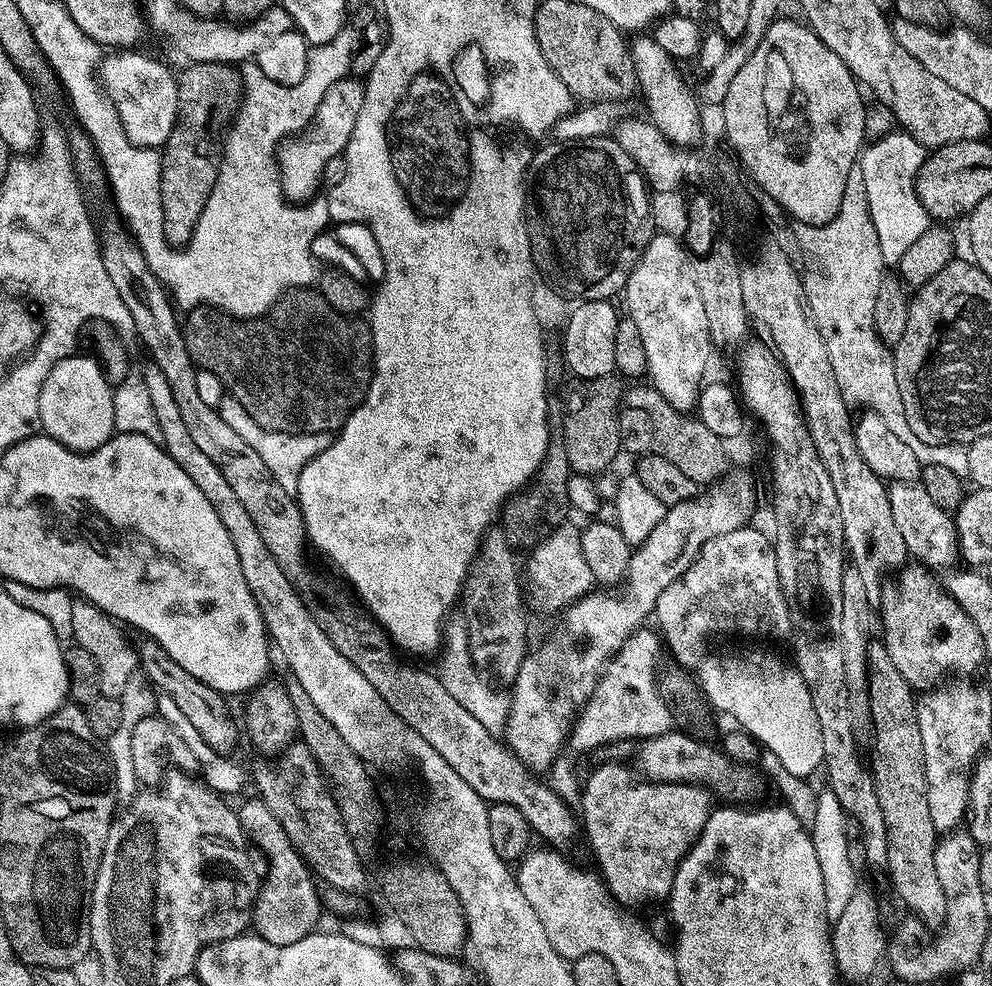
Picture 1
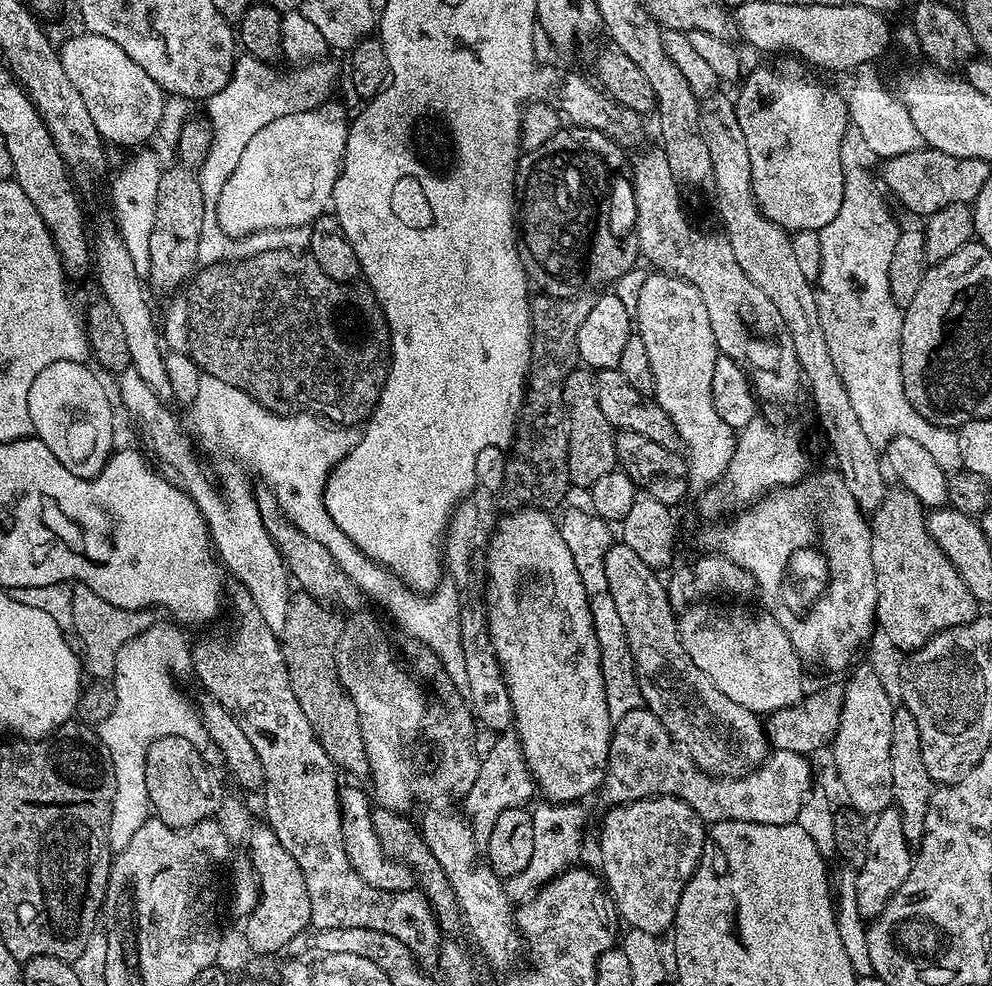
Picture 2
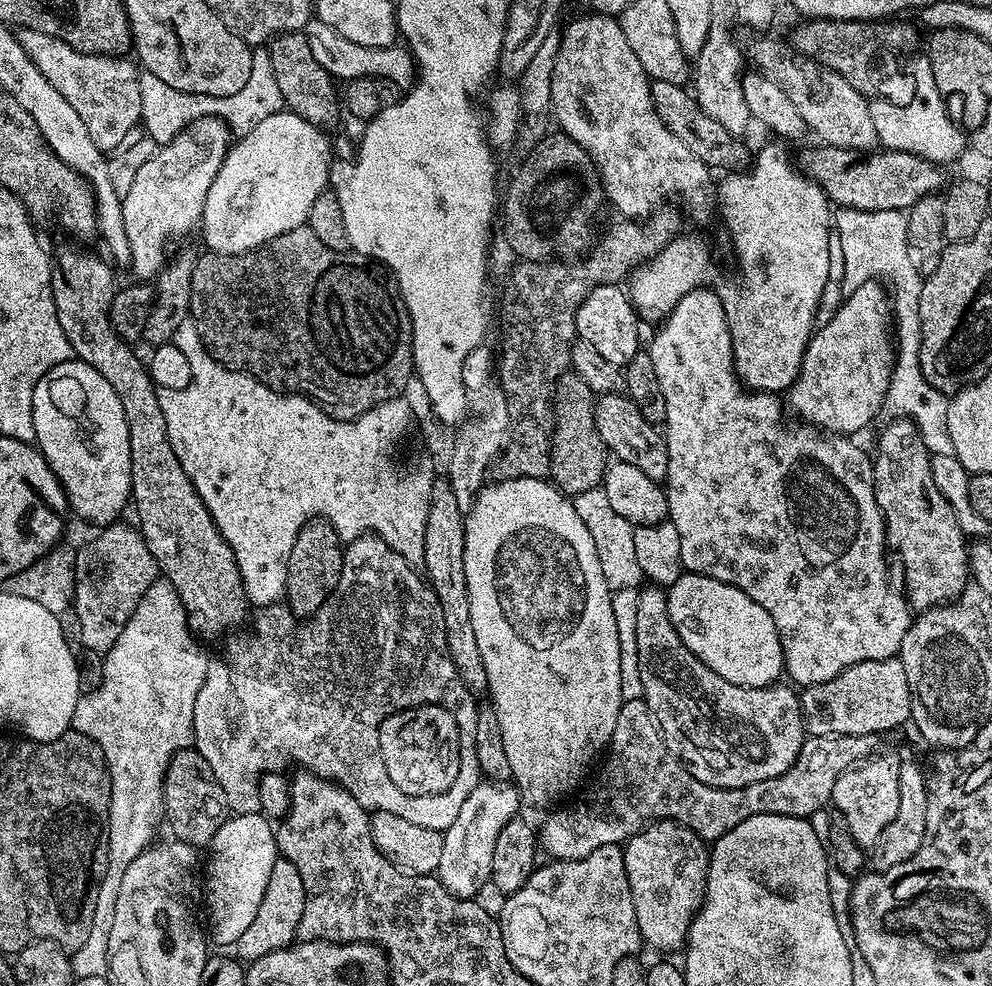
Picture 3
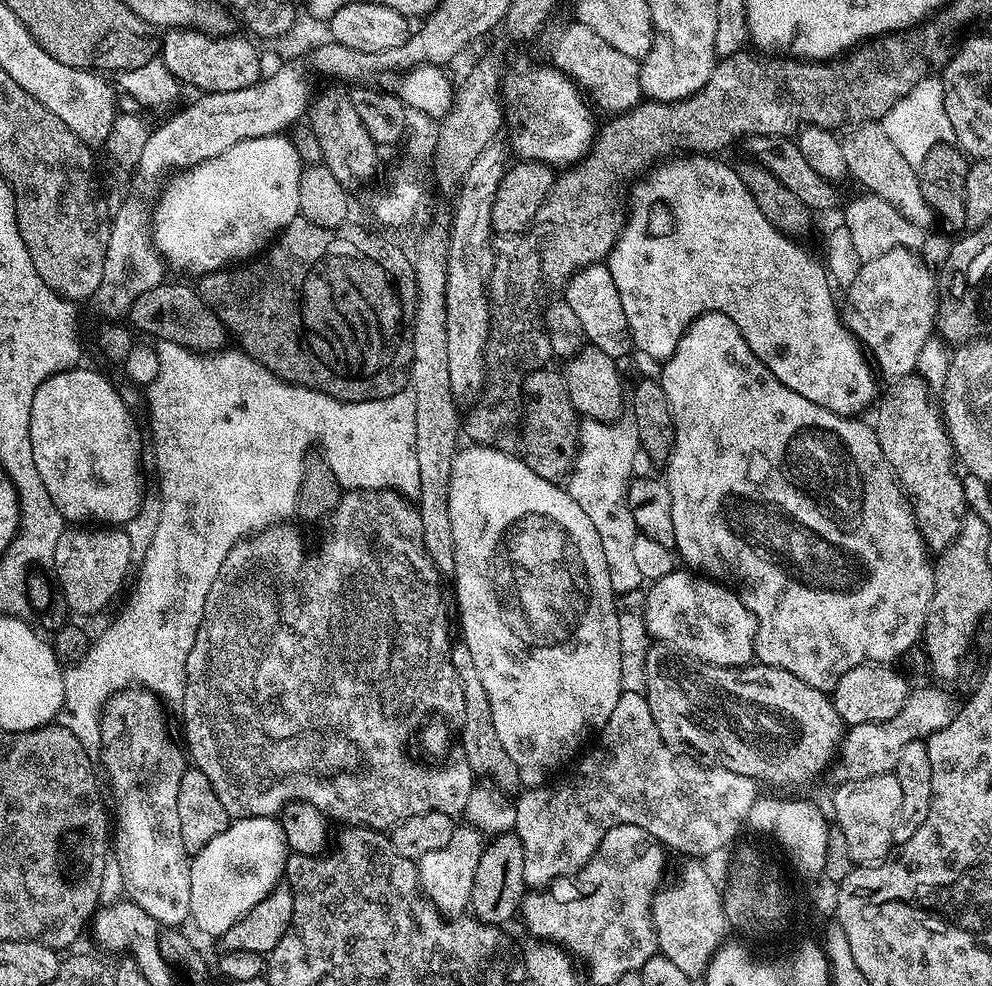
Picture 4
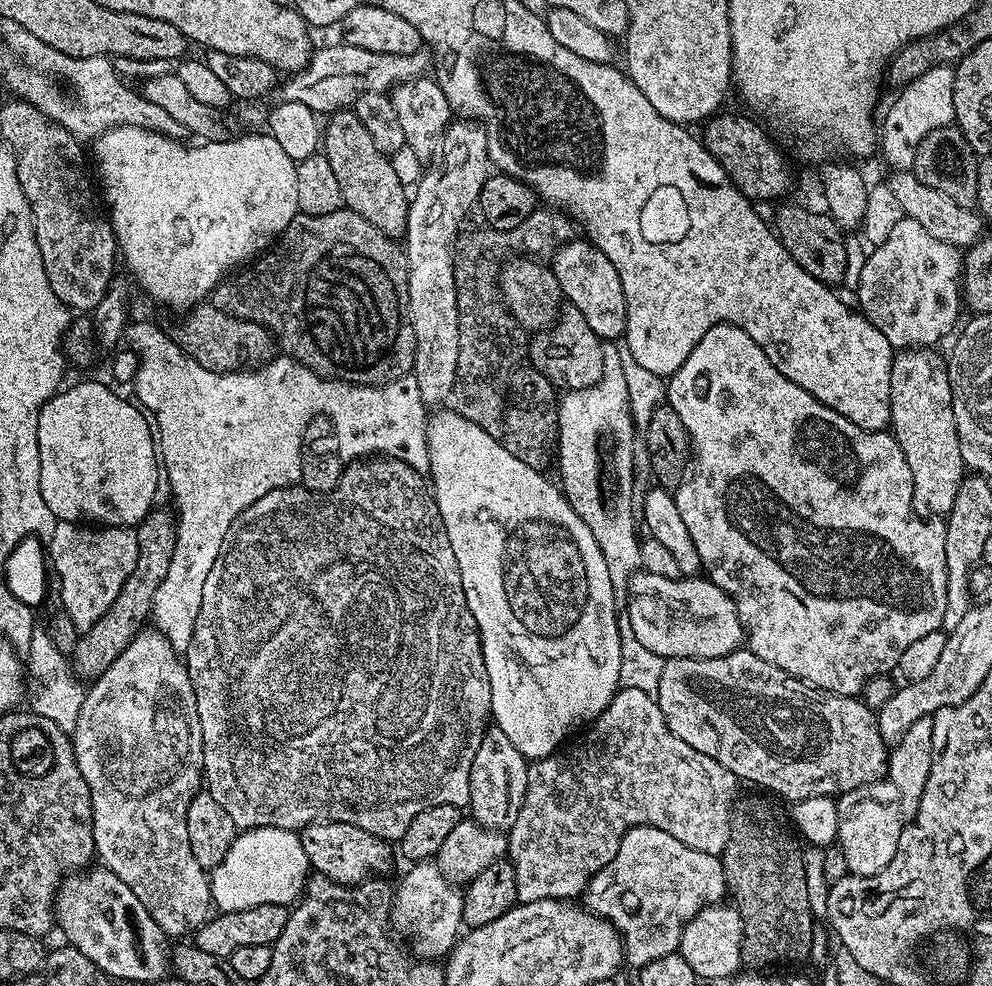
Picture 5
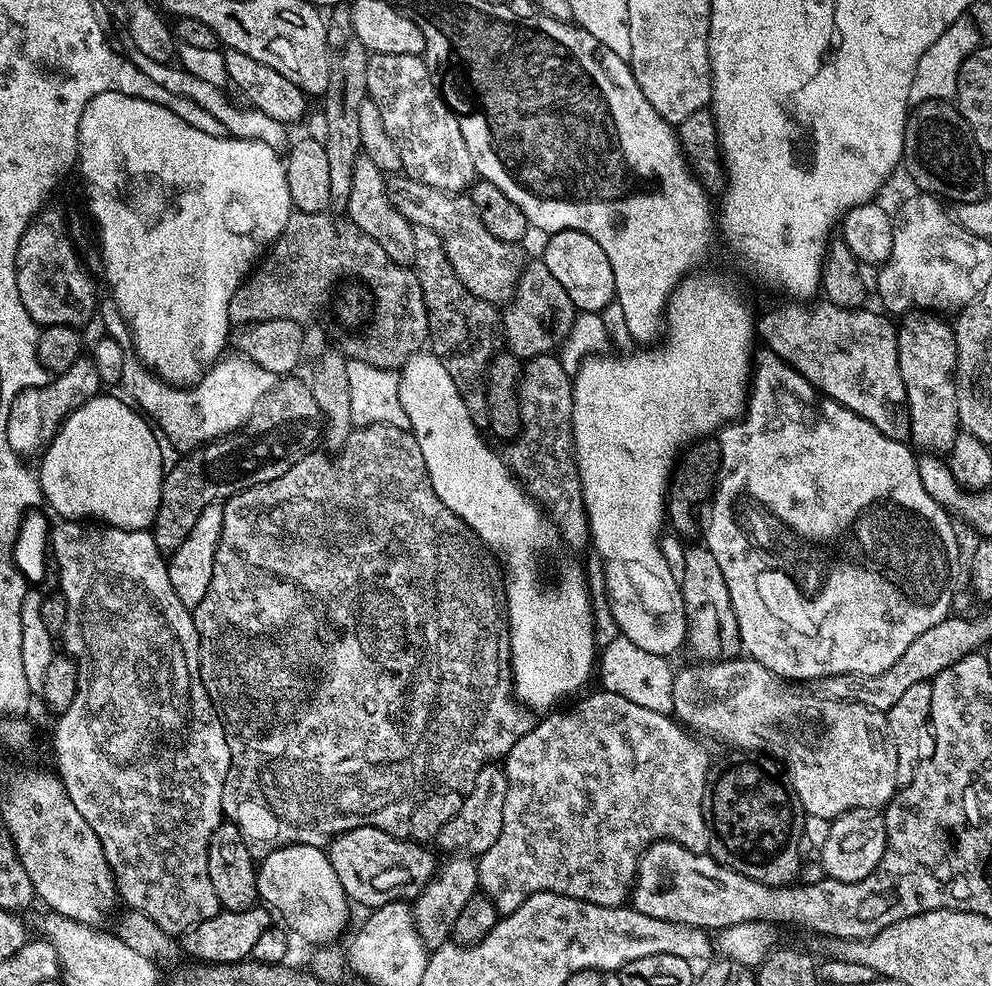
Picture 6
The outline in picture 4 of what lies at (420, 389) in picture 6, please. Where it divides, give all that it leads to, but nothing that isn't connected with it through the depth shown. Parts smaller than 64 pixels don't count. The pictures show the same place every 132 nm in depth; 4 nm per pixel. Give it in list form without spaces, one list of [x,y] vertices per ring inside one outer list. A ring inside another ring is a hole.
[[[461,447],[457,451],[452,459],[450,474],[450,527],[454,530],[454,583],[456,604],[460,607],[460,632],[464,635],[461,636],[462,643],[470,646],[470,654],[474,657],[478,674],[482,678],[482,687],[490,697],[494,730],[498,734],[498,742],[502,742],[502,750],[510,754],[510,762],[514,762],[520,784],[525,789],[538,788],[547,785],[548,776],[554,775],[572,755],[575,757],[589,743],[588,735],[591,734],[592,727],[593,732],[594,729],[603,728],[614,706],[618,706],[622,691],[622,658],[616,596],[610,586],[610,570],[606,570],[606,554],[602,554],[602,538],[598,538],[594,522],[590,522],[590,517],[584,513],[582,506],[574,502],[567,487],[546,478],[538,478],[538,474],[534,474],[534,470],[530,470],[530,466],[519,455],[492,447],[467,447]]]

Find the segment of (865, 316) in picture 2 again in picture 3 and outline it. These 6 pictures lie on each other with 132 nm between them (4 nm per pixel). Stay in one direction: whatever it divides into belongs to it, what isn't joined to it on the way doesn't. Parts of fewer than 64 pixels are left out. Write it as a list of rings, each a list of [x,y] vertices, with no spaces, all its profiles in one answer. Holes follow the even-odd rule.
[[[840,208],[834,216],[834,240],[835,243],[840,243],[840,252],[838,248],[838,260],[844,263],[844,289],[845,293],[858,290],[858,286],[862,286],[871,280],[883,282],[890,289],[890,312],[894,317],[894,363],[892,366],[892,377],[890,378],[890,386],[888,387],[888,395],[886,397],[887,411],[892,411],[891,415],[896,418],[907,418],[913,420],[916,424],[917,430],[924,438],[924,445],[928,447],[931,455],[956,455],[954,450],[954,442],[950,442],[950,430],[946,426],[946,410],[948,409],[949,397],[945,393],[934,390],[934,386],[930,386],[930,382],[926,382],[926,378],[922,374],[922,366],[920,365],[920,343],[922,342],[922,322],[918,318],[918,302],[922,294],[922,286],[924,280],[920,272],[914,266],[914,262],[910,258],[910,250],[908,249],[908,239],[906,238],[906,222],[908,221],[907,215],[904,212],[895,212],[894,210],[854,210],[853,208]]]

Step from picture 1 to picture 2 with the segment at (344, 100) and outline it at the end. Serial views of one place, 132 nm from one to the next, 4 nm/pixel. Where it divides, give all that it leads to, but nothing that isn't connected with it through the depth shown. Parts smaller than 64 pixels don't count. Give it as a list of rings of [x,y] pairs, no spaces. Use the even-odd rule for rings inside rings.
[[[325,102],[305,112],[276,118],[268,126],[263,126],[247,143],[238,166],[223,181],[225,184],[221,186],[220,197],[216,200],[215,221],[227,236],[239,238],[267,228],[303,228],[325,215],[332,202],[336,180],[342,171],[350,123],[350,112],[348,116],[342,105],[332,103]]]

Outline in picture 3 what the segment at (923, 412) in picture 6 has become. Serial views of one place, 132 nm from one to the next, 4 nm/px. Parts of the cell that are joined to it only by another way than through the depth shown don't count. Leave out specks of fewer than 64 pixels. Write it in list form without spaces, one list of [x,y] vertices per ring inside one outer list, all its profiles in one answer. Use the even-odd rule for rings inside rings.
[[[907,418],[889,419],[889,424],[880,432],[880,441],[876,448],[880,453],[874,456],[872,481],[874,482],[874,498],[880,507],[884,519],[884,533],[888,539],[889,549],[900,559],[904,567],[904,584],[902,591],[913,609],[923,610],[937,608],[939,604],[955,602],[962,590],[970,583],[968,571],[969,541],[958,526],[958,521],[951,509],[950,502],[935,485],[931,473],[932,457],[924,438],[916,428],[913,420]]]

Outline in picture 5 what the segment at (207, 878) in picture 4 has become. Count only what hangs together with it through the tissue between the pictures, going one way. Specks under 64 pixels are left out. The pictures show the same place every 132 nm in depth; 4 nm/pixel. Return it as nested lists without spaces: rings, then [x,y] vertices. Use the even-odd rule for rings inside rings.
[[[256,827],[241,831],[232,841],[222,862],[209,875],[209,897],[220,912],[248,909],[258,905],[293,905],[303,895],[311,864],[302,850],[299,835],[293,829]]]

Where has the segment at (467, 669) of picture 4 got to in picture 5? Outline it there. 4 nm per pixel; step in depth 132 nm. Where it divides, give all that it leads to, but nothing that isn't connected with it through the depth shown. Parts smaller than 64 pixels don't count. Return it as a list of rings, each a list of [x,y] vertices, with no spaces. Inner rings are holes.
[[[495,726],[475,745],[470,766],[470,798],[468,808],[471,819],[483,828],[492,828],[495,832],[504,832],[511,828],[518,810],[522,806],[522,798],[528,785],[530,764],[524,756],[510,746],[506,734],[502,734]]]

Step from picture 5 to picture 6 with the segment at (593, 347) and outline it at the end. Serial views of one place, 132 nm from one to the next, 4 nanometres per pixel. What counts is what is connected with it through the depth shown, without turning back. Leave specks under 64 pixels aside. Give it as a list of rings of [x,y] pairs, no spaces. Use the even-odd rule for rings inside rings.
[[[536,258],[536,261],[529,263],[520,275],[520,281],[516,283],[516,293],[511,300],[502,308],[502,340],[507,351],[519,356],[521,361],[527,362],[538,355],[555,353],[570,334],[570,326],[574,324],[576,317],[574,302],[570,302],[570,294],[562,290],[561,284],[554,279],[554,274],[546,270],[543,259]]]

